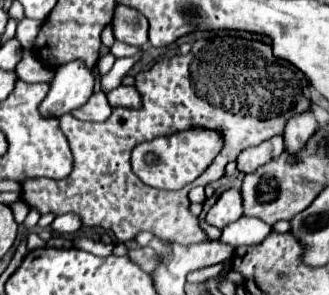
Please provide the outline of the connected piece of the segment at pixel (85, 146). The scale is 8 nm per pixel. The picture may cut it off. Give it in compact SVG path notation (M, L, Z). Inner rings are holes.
M215 35L211 39L197 39L193 43L193 49L187 55L173 55L173 57L163 57L157 61L149 71L143 71L137 75L135 81L137 91L143 97L143 107L141 109L113 109L109 121L103 123L89 123L89 121L79 121L73 115L63 115L61 130L69 141L71 151L73 151L73 171L69 177L55 181L55 179L29 179L21 183L21 197L27 203L27 207L37 209L41 215L45 213L75 213L81 217L83 227L103 227L107 231L113 231L119 243L127 243L135 239L139 231L149 231L155 237L161 237L161 241L175 241L179 245L195 245L201 241L211 241L209 235L201 229L199 217L193 217L189 213L189 199L187 193L189 189L197 185L207 185L223 177L225 165L229 161L235 161L237 155L253 145L259 145L261 141L267 141L269 137L275 137L277 133L283 133L289 117L309 111L311 99L309 99L309 81L307 77L297 71L295 65L289 65L289 61L281 61L273 57L271 45L261 41L261 39L243 39L237 35ZM187 127L211 127L219 131L225 139L223 151L215 157L215 161L205 169L193 185L185 185L185 189L177 191L167 191L167 189L157 189L145 185L133 171L131 171L131 149L141 143L149 141L153 137L159 137L163 133L173 133L181 131Z

